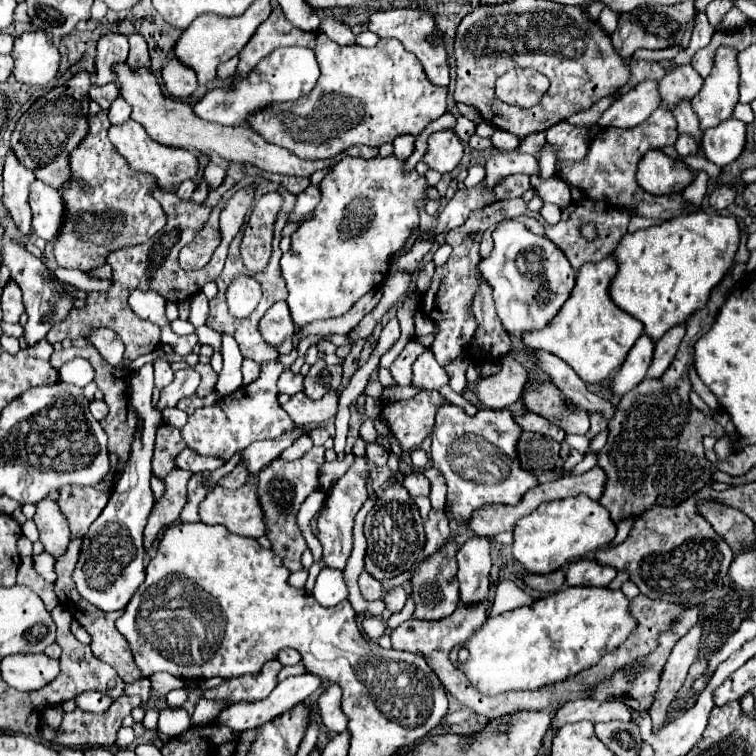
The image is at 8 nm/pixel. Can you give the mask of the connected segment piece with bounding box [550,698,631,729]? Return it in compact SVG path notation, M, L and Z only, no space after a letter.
M591 698L571 700L559 708L557 716L553 718L550 727L561 728L565 724L583 720L589 722L607 722L607 720L631 720L629 708L623 702L597 702Z

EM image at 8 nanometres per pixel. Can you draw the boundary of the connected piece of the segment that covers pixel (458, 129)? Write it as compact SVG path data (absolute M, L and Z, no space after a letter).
M459 116L459 118L457 118L457 124L455 124L455 128L453 128L453 132L459 136L461 142L467 144L469 138L475 134L475 124L469 122L465 116Z

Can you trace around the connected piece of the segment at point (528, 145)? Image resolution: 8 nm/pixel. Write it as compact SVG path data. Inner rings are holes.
M545 131L536 132L520 141L517 150L527 150L535 159L539 157L541 146L546 142Z

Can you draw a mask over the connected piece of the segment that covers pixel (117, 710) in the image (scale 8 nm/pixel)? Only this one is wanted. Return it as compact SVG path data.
M121 696L103 714L91 714L77 708L63 716L61 730L53 742L81 750L89 746L113 746L123 718L129 716L135 706L141 706L139 696Z

